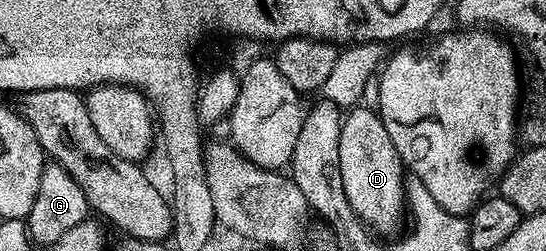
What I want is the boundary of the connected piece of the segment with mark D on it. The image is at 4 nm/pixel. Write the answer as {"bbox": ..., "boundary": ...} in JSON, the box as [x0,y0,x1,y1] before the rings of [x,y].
{"bbox":[340,104,405,233],"boundary":[[[359,104],[343,116],[340,145],[341,182],[350,206],[374,233],[393,231],[405,214],[405,169],[384,122],[371,107]]]}

